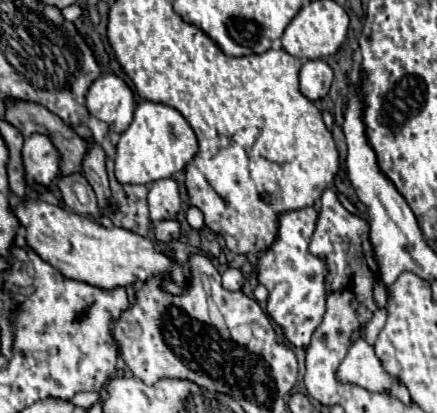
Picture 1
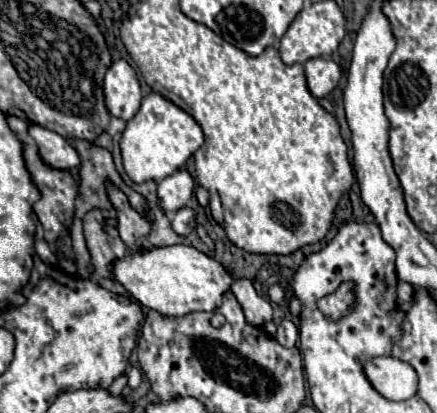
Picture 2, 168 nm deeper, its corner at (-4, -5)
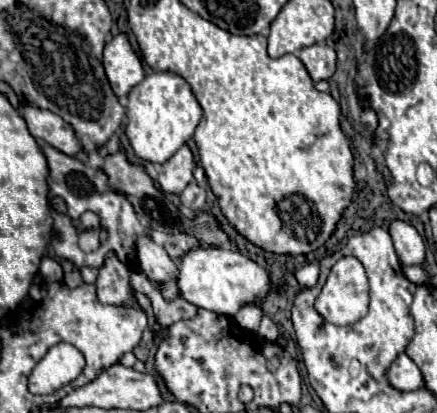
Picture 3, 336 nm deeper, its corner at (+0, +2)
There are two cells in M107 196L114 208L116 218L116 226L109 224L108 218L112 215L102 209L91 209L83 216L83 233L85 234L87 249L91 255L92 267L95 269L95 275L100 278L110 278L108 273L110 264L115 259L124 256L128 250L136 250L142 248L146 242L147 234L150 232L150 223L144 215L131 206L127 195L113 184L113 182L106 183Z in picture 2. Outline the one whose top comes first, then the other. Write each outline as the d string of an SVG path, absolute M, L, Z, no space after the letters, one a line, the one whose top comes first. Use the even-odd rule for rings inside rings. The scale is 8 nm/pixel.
M113 182L106 183L106 190L111 206L114 208L116 229L120 239L128 247L128 250L142 248L146 242L147 234L150 232L149 221L131 206L127 195Z
M91 209L83 216L83 233L91 255L95 275L110 278L110 264L124 256L128 247L120 239L116 226L109 224L112 215L102 209Z

